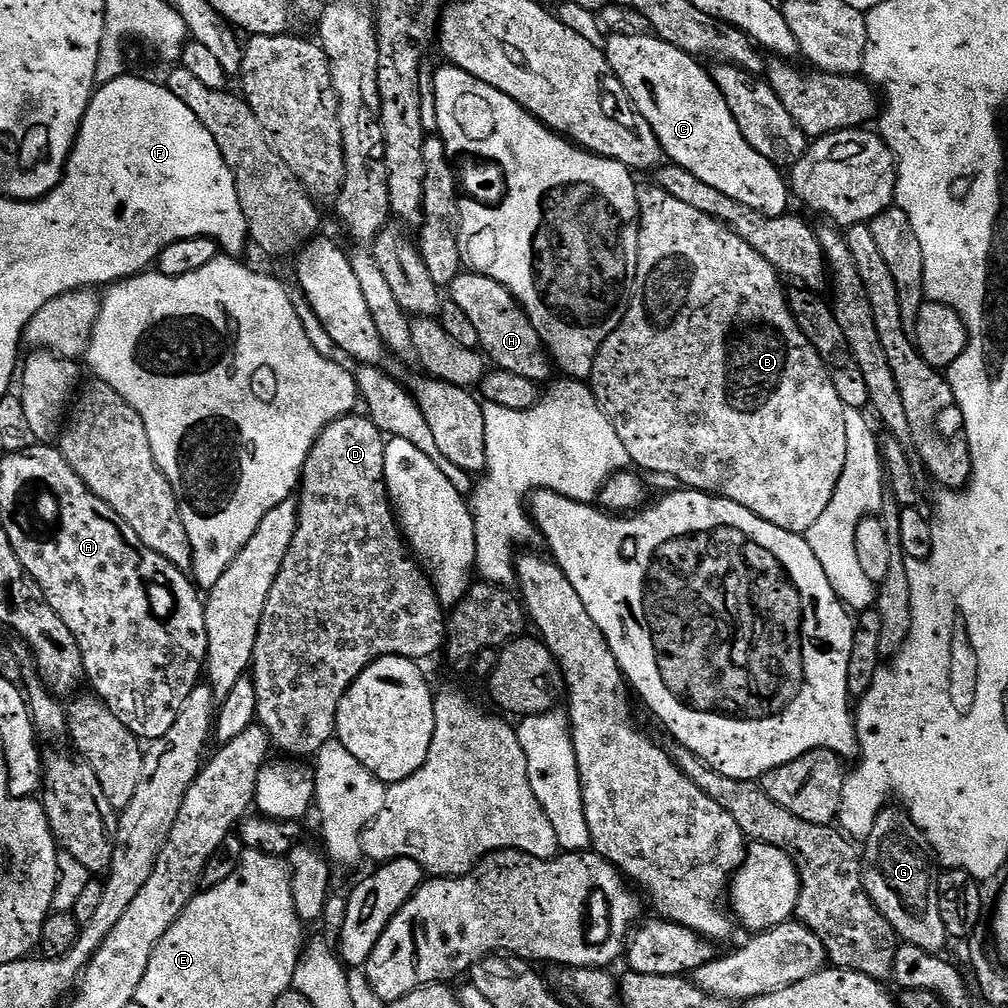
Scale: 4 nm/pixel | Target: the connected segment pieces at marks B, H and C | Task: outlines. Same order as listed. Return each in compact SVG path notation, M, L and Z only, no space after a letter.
M655 182L641 183L636 189L636 201L640 207L636 283L622 322L605 338L596 355L590 377L596 403L608 415L614 430L618 430L618 438L622 438L622 446L626 446L626 454L630 454L637 469L661 472L664 476L681 480L685 489L710 492L713 496L738 502L738 506L746 506L746 510L758 514L758 518L774 522L774 526L782 526L782 530L787 532L808 533L810 526L822 518L826 506L830 506L838 478L842 478L842 466L846 466L845 407L842 398L838 398L838 390L834 390L834 382L830 382L830 374L822 358L794 322L788 308L786 288L780 285L781 277L772 264L766 262L766 258L738 233L719 220L702 214L702 210L693 210L691 206L686 206L686 202L678 202L678 198L666 194L666 190L659 188Z
M471 270L461 271L459 276L452 279L450 285L451 303L462 306L466 318L470 318L474 330L478 330L479 347L489 361L492 360L497 369L522 375L535 382L548 380L554 373L554 361L548 355L538 330L530 322L519 302L510 294L506 286L494 282L494 278L482 276Z
M620 32L617 36L609 35L603 45L604 55L608 58L611 75L620 79L626 95L632 99L636 112L652 127L655 143L660 145L665 157L671 163L682 166L682 170L690 170L694 178L706 182L706 186L714 186L726 198L734 198L734 202L742 202L742 206L750 206L750 210L761 212L763 216L782 216L789 211L790 184L782 177L781 169L771 164L746 138L742 138L742 130L738 130L738 122L734 122L734 114L730 114L730 106L726 106L726 98L722 98L722 90L712 80L712 73L703 68L697 57L688 52L670 46L655 34L648 36L627 36Z

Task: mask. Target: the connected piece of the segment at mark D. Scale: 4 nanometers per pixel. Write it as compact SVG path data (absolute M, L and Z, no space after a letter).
M356 415L341 416L333 424L327 424L312 444L310 454L304 463L304 471L300 473L294 542L290 542L290 550L282 562L282 570L278 570L278 578L274 578L274 586L268 595L266 610L258 626L258 638L254 646L250 677L252 676L251 687L254 689L255 719L259 727L268 731L269 741L275 747L277 744L282 751L289 752L287 755L292 758L315 757L320 747L336 736L336 711L342 698L348 693L349 686L356 681L358 674L362 674L362 670L366 670L384 656L401 656L407 660L424 662L427 656L434 655L436 651L439 653L443 649L446 639L445 609L440 607L440 599L432 589L432 582L428 579L427 572L410 551L400 531L396 513L388 499L388 488L384 485L386 436L367 415Z

